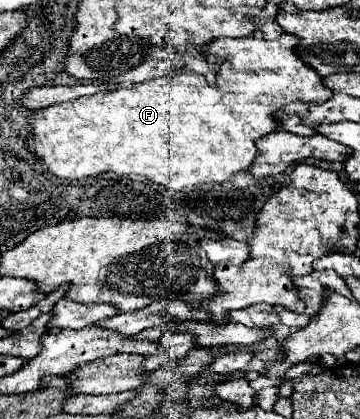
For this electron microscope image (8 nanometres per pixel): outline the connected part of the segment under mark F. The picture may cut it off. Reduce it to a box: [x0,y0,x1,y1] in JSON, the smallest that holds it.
[29,34,333,190]

